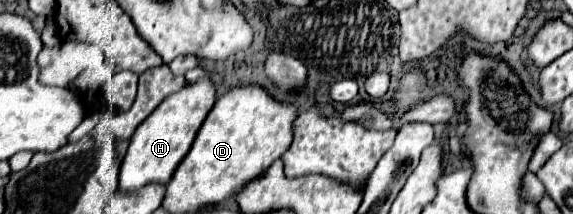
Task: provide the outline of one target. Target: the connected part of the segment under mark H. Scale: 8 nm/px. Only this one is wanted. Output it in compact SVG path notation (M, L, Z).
M199 78L193 84L189 84L185 90L179 90L177 94L169 94L169 98L165 98L157 106L157 110L153 110L153 114L135 130L119 172L119 190L133 192L149 182L167 184L177 164L191 150L191 144L203 120L207 118L209 110L213 108L215 100L217 100L217 90L211 78Z

